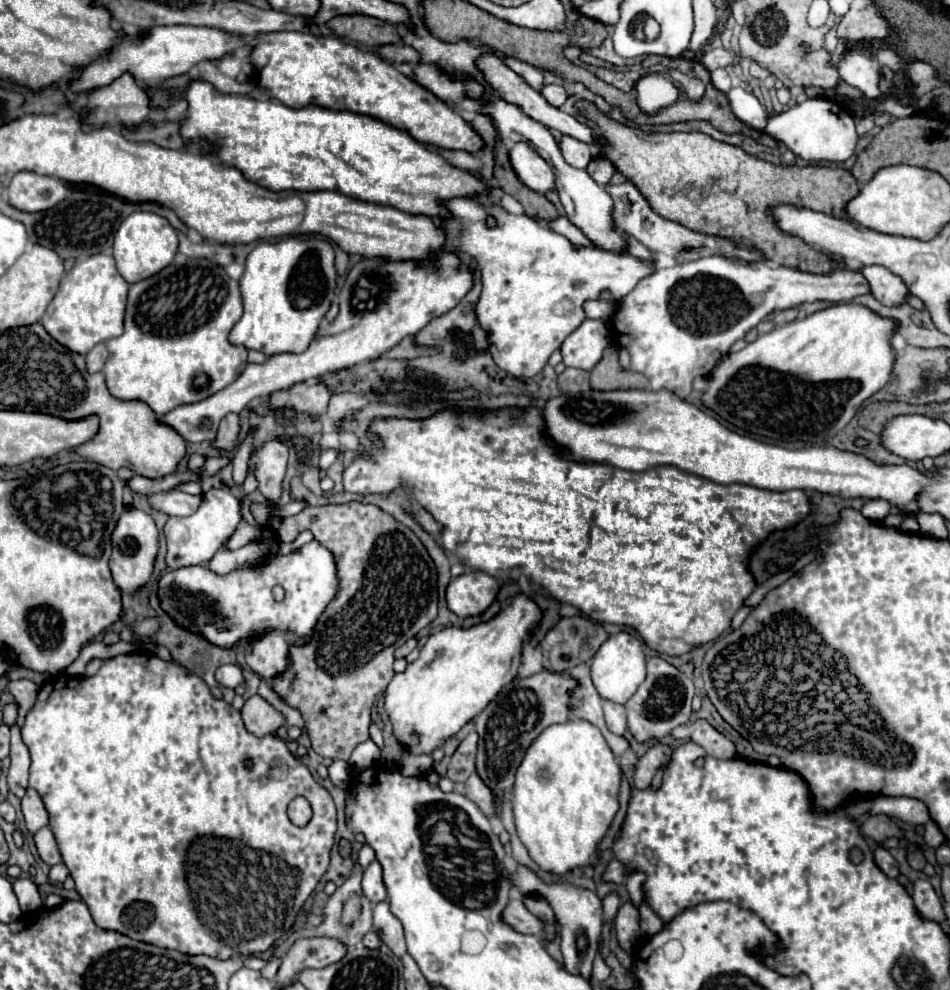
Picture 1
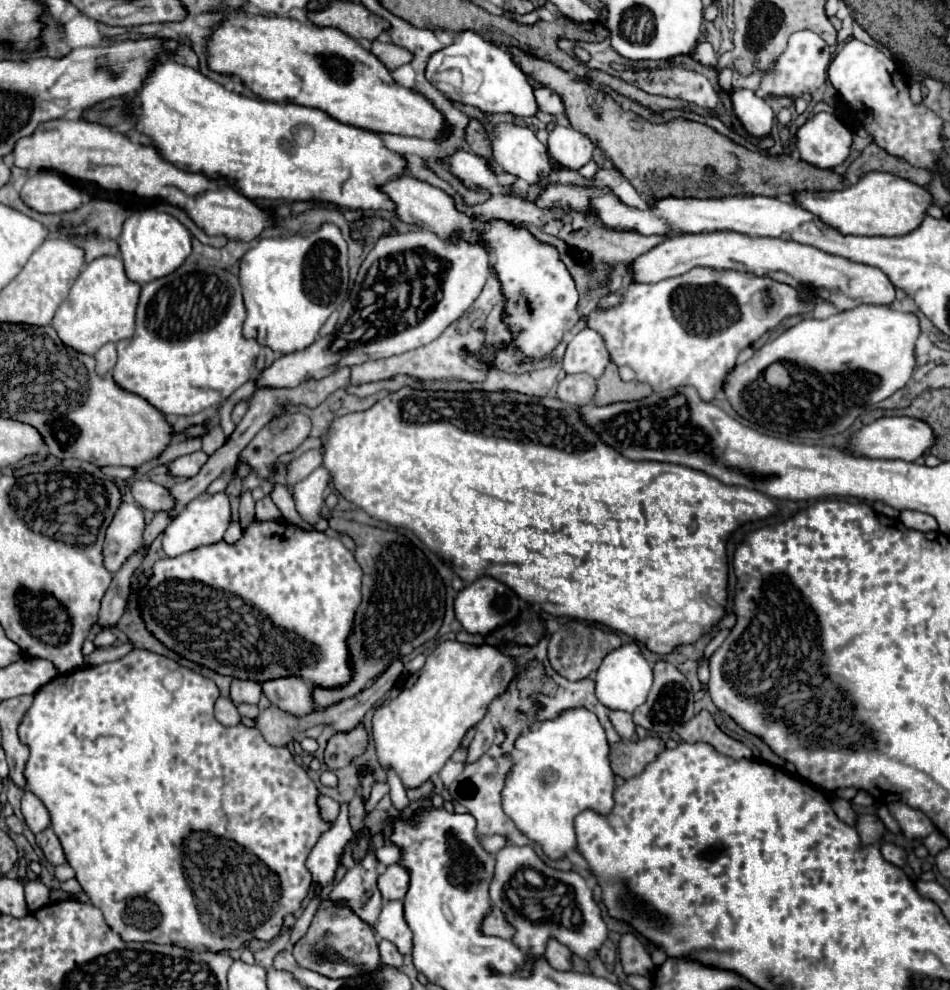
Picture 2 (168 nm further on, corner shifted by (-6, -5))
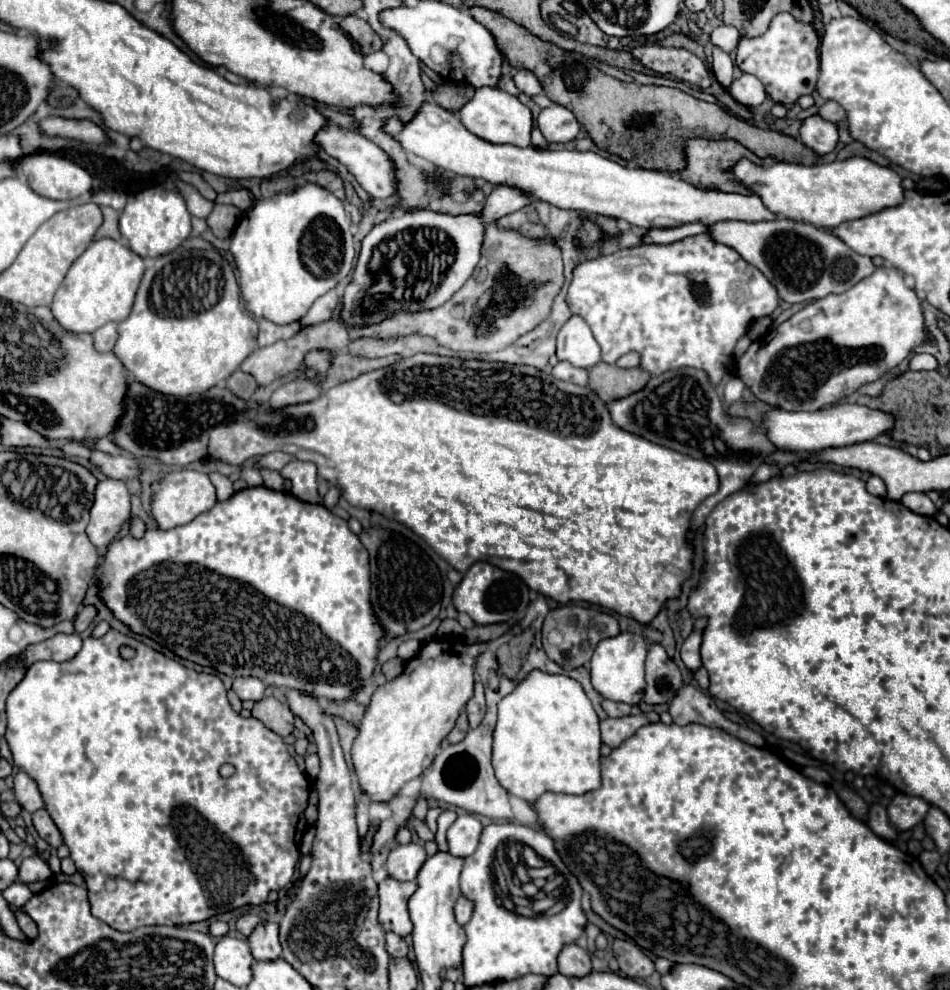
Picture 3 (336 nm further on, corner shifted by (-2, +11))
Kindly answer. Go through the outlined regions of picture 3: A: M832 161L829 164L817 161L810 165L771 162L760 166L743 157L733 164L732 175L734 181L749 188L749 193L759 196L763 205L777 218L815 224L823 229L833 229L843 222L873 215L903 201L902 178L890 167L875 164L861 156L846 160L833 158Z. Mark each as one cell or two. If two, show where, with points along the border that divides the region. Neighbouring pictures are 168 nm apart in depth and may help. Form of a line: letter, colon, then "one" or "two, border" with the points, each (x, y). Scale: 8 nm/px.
A: one

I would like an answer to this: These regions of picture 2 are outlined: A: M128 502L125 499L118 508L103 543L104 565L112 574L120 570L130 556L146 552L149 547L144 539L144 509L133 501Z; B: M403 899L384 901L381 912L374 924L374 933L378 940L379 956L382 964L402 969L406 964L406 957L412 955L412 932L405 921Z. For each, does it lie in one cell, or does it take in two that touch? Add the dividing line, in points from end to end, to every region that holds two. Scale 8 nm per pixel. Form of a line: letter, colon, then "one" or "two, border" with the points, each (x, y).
A: one
B: two, border (379, 939), (388, 939), (405, 957)

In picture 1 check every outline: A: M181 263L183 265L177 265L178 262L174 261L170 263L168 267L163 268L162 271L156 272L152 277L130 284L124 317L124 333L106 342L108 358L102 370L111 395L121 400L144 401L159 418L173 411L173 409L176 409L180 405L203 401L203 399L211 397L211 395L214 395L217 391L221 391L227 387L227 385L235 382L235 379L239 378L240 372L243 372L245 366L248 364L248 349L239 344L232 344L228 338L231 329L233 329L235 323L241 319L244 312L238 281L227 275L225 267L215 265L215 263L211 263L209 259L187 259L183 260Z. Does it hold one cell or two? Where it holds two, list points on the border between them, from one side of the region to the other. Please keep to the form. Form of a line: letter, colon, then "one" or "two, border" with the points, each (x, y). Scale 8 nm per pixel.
A: one

